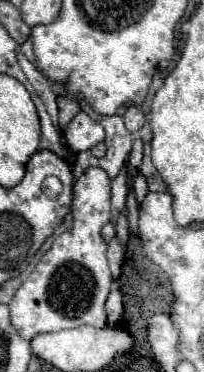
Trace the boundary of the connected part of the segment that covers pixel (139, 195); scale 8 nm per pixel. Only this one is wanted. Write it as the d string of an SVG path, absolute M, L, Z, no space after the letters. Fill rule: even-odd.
M137 174L135 178L135 184L133 184L133 192L135 192L135 198L137 198L137 204L143 204L143 196L147 196L147 182L145 182L145 176L143 174Z

